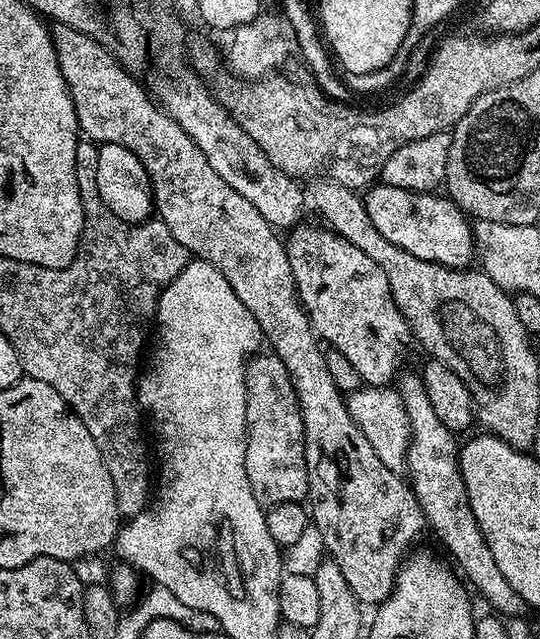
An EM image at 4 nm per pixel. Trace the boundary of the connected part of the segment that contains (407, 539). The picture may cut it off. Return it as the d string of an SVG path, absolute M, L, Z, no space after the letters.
M64 23L55 24L51 28L51 32L52 44L58 53L58 65L62 69L62 77L66 81L68 92L74 101L74 113L76 114L80 131L83 134L88 134L85 136L97 145L102 143L122 145L126 149L130 149L130 153L134 153L134 157L138 157L138 161L142 161L142 165L146 169L148 180L152 186L152 202L154 204L155 214L164 222L166 229L170 229L170 233L174 233L174 241L178 241L178 245L185 247L188 250L189 256L214 265L215 269L218 269L219 273L222 273L222 277L226 277L226 281L230 281L230 289L234 289L234 293L238 293L238 301L242 301L242 305L246 305L246 309L250 309L250 313L254 313L254 321L258 321L263 338L267 342L268 339L272 342L271 350L286 365L286 373L296 390L296 400L300 406L300 416L304 422L304 456L306 457L306 469L308 470L307 498L309 500L312 499L312 507L310 506L311 522L322 533L325 552L327 552L332 561L337 563L338 568L342 569L342 574L346 577L346 582L350 585L350 590L354 593L357 601L361 605L367 605L367 603L379 605L383 603L384 598L392 591L392 585L396 582L396 574L400 572L400 564L404 562L406 553L413 550L412 542L423 531L426 531L426 520L420 508L420 503L416 500L415 493L412 492L411 486L397 472L386 469L386 465L382 465L382 461L378 461L378 453L374 453L374 449L370 449L370 441L366 441L366 437L362 437L362 429L358 429L358 425L354 425L354 421L348 412L345 396L338 389L338 385L334 385L334 380L330 378L330 369L326 369L325 348L318 342L318 336L313 331L308 320L308 313L304 310L302 304L300 304L300 298L296 296L296 282L290 273L290 261L288 260L288 248L285 240L281 236L280 239L276 236L279 235L277 228L272 227L266 221L266 217L262 217L262 213L258 213L258 209L254 209L254 205L250 205L250 201L246 201L246 197L242 197L242 193L234 193L234 189L230 189L230 185L226 185L226 181L222 181L222 177L218 177L218 173L214 173L214 168L210 166L210 161L206 161L206 153L202 153L202 149L198 149L198 145L194 145L194 141L184 132L182 125L174 122L158 106L156 100L146 90L145 84L143 82L139 83L136 80L139 78L133 72L127 71L109 48L107 51L99 43L101 41L99 38L84 35L81 31L76 31L73 27L68 27Z

